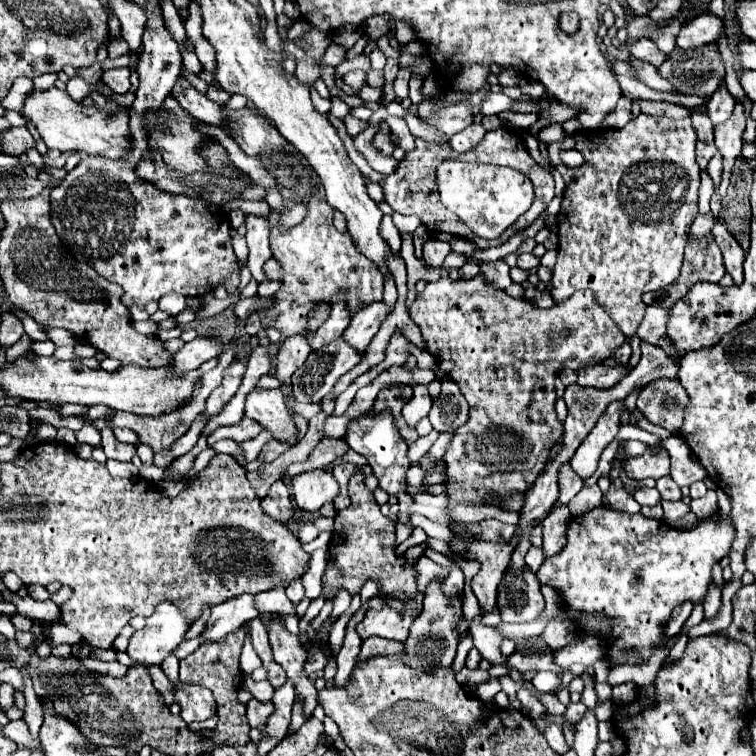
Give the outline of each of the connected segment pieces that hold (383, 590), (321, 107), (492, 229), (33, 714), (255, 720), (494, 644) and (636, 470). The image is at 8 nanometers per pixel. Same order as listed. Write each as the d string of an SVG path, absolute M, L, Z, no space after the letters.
M355 473L349 479L349 497L351 505L345 511L339 511L335 515L335 529L333 529L333 539L329 543L329 563L323 573L323 597L325 599L335 599L335 595L345 589L351 597L355 597L361 587L373 579L379 583L379 593L377 597L383 601L389 599L413 599L417 591L417 571L415 565L405 567L407 559L405 553L397 555L397 545L395 545L395 521L385 517L377 501L365 485L365 475Z
M314 86L310 88L310 95L313 105L317 109L317 111L319 111L321 114L326 114L330 111L330 99L324 99L320 97Z
M443 161L437 171L437 185L443 205L459 215L459 219L463 219L465 225L483 239L497 239L533 203L531 181L511 167Z
M25 679L25 689L23 689L23 693L25 693L25 701L27 701L23 721L29 725L31 735L37 739L39 727L41 727L41 723L43 723L43 707L41 707L41 703L39 703L39 699L37 699L37 695L35 695L29 679Z
M251 699L247 703L247 713L249 713L249 725L263 725L267 721L267 717L275 711L273 703L261 703L257 699Z
M470 622L469 633L473 635L475 647L479 649L483 659L487 659L487 661L491 661L495 665L507 663L507 657L503 657L501 651L499 651L499 645L501 645L503 637L495 631L495 627L485 627L485 625Z
M647 449L643 455L625 459L625 473L629 479L659 479L669 475L669 453L665 449L651 451Z

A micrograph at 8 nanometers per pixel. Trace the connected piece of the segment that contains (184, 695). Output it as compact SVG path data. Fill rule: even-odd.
M181 683L175 687L175 701L181 705L181 719L185 723L207 721L217 709L212 692L199 685Z

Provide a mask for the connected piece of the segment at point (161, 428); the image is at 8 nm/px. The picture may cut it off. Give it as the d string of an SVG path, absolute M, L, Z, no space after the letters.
M199 397L199 407L179 409L169 415L159 415L155 419L151 419L151 417L143 419L141 415L115 411L111 415L111 419L107 419L107 425L109 427L129 427L131 431L137 433L139 441L147 443L157 453L161 449L171 447L175 439L179 439L183 433L187 433L193 419L203 409L205 409L205 397Z

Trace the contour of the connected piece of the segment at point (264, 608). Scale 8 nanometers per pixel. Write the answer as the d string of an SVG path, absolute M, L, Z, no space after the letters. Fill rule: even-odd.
M281 587L259 593L259 599L255 599L255 609L261 615L269 613L293 613L293 603L287 599L285 591Z

